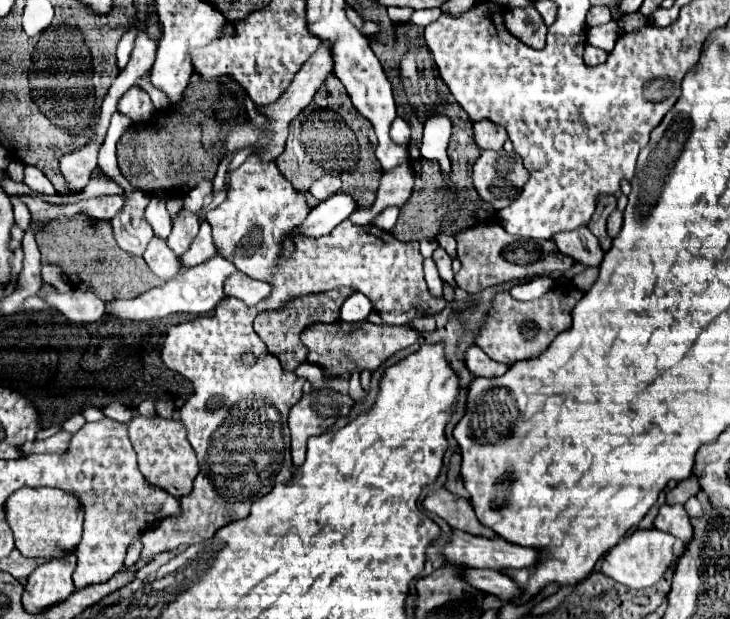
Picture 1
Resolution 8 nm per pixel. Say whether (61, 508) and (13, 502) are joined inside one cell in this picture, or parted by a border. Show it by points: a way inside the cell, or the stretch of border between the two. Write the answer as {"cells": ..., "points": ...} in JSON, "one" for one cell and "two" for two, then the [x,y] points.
{"cells":"one","points":[[33,518]]}

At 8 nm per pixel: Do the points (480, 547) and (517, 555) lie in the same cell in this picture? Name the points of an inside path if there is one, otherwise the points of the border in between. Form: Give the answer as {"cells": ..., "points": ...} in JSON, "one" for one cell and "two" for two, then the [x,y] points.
{"cells":"one","points":[[514,550]]}

